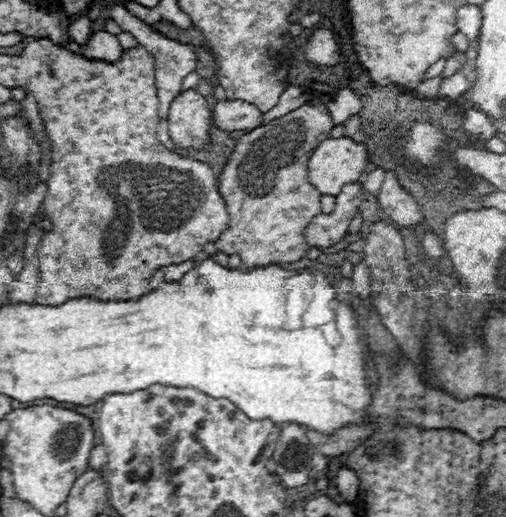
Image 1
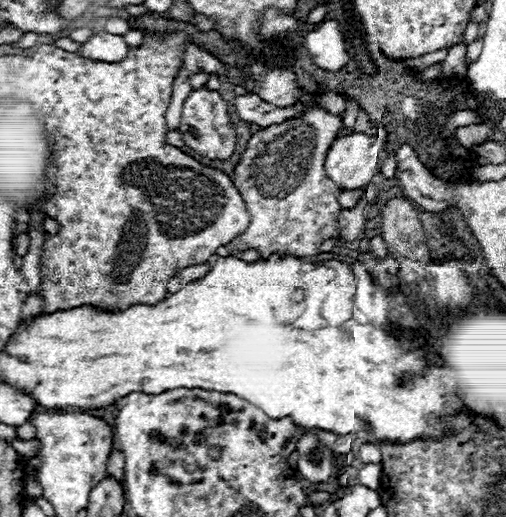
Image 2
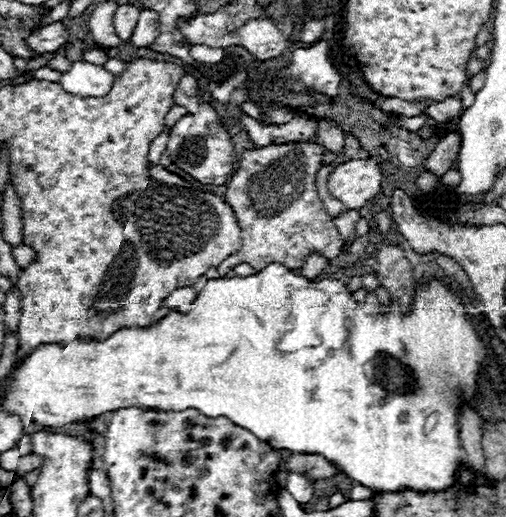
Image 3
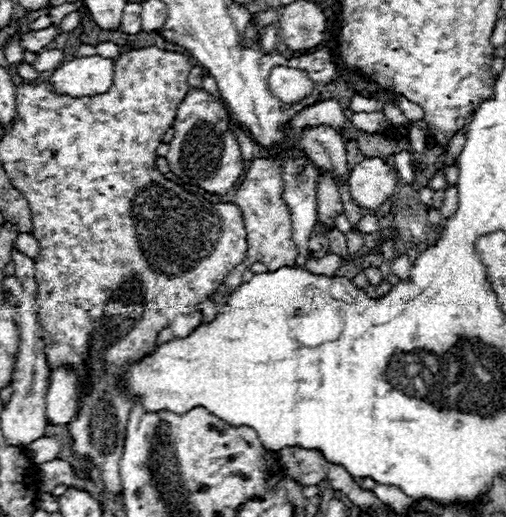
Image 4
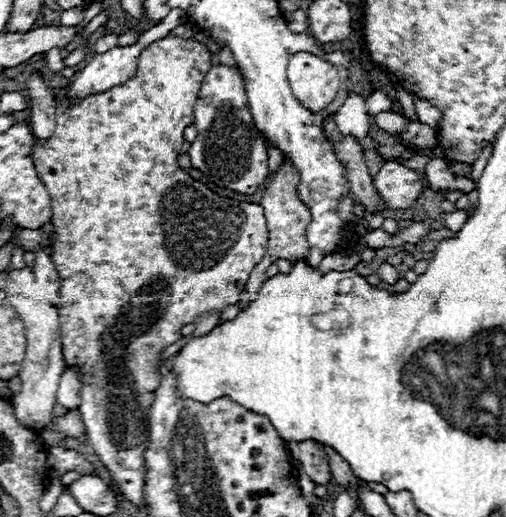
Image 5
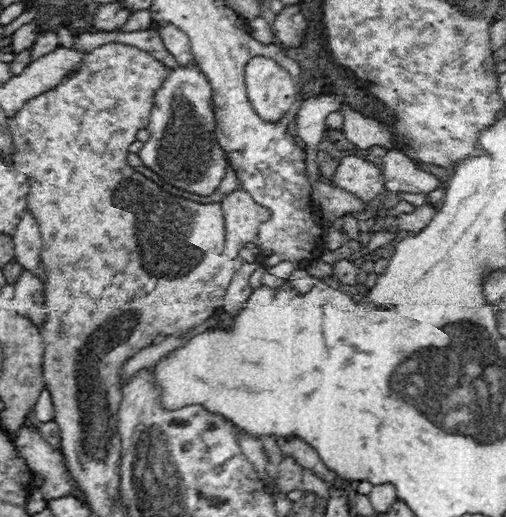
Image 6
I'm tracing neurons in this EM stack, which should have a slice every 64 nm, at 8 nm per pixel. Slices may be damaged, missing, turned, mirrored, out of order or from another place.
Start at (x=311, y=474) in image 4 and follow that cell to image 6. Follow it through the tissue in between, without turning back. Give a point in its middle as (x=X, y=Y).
(x=290, y=478)

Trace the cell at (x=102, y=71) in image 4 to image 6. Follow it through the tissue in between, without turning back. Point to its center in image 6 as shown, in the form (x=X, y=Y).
(x=44, y=75)

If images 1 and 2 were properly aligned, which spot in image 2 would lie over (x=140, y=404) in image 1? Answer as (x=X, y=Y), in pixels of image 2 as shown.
(x=161, y=405)

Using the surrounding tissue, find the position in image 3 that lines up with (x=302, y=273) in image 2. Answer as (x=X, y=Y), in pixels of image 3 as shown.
(x=293, y=294)

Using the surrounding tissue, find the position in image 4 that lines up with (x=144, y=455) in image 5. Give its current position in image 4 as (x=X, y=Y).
(x=122, y=466)

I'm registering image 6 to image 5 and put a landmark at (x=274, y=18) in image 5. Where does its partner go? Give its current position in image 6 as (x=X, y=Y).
(x=236, y=27)

